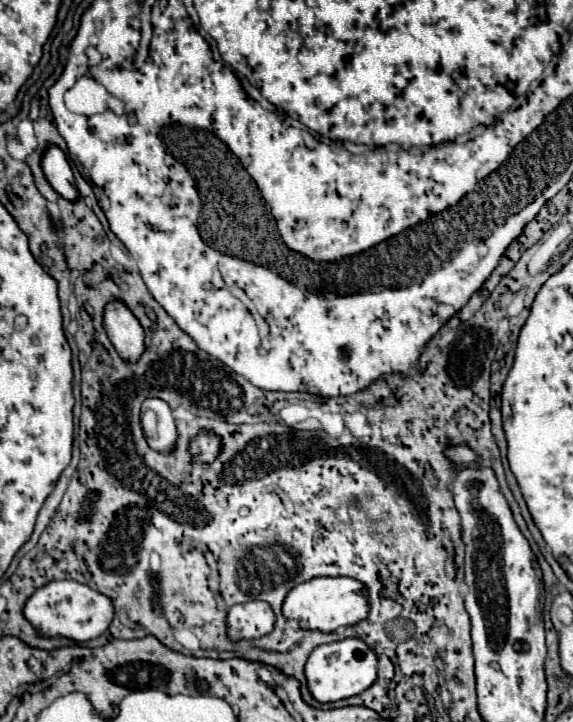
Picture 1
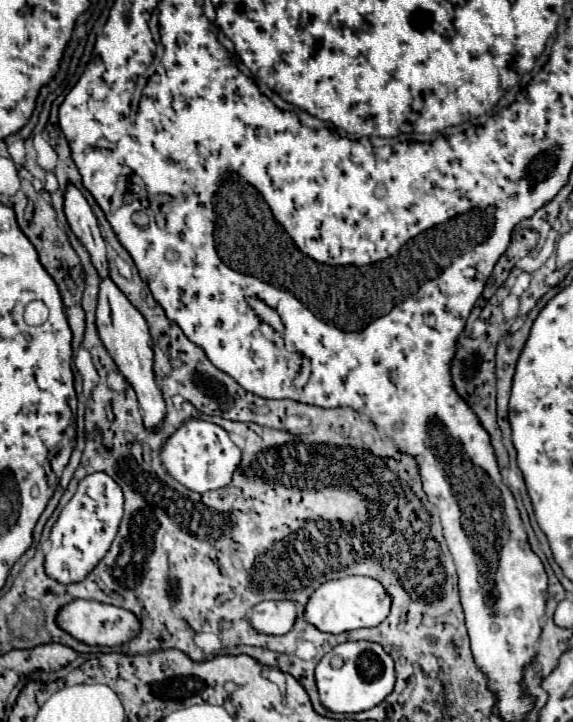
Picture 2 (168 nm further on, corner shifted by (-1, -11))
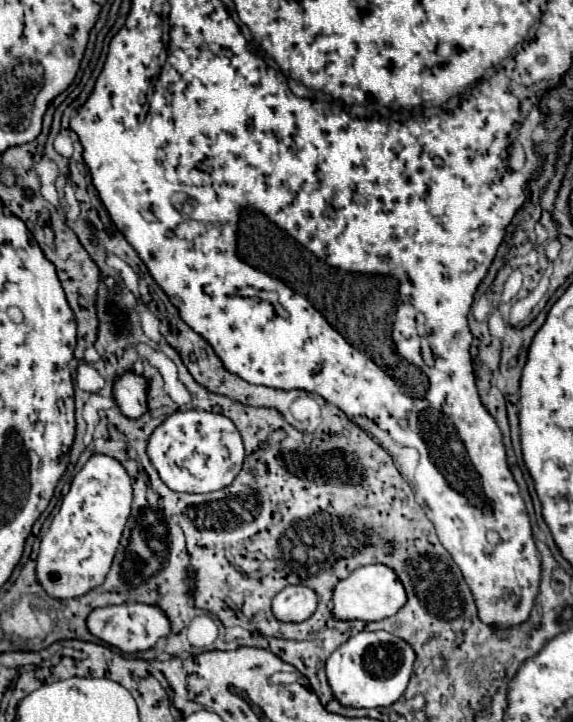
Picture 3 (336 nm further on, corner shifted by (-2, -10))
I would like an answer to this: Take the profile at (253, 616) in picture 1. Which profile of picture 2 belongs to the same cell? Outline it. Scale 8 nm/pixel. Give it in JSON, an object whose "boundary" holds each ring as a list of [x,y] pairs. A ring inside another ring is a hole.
{"boundary":[[[283,599],[283,601],[261,601],[251,609],[249,621],[261,633],[285,635],[293,629],[297,617],[299,617],[297,603]]]}

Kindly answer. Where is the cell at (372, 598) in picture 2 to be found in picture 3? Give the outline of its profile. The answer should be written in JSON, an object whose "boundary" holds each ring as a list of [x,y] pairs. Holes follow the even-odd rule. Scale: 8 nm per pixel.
{"boundary":[[[362,566],[354,570],[348,578],[340,580],[332,592],[332,616],[334,620],[364,620],[376,622],[394,616],[406,604],[406,592],[398,582],[396,574],[388,566]]]}

